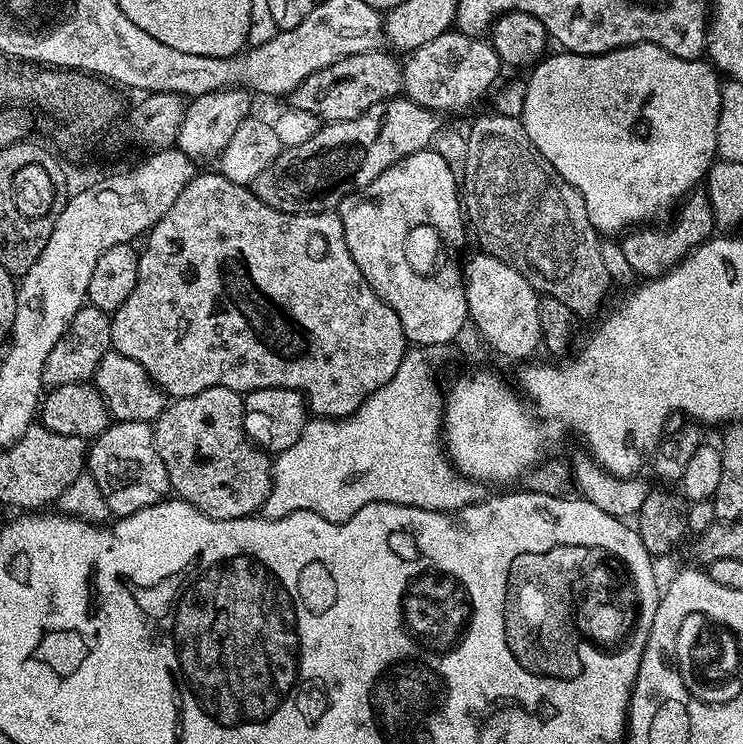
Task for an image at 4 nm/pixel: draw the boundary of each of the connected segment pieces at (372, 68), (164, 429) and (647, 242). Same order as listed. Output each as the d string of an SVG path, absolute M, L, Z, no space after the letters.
M373 50L342 58L318 70L292 91L290 104L298 111L310 111L324 122L353 120L370 110L370 106L399 97L403 92L404 70L401 61L387 56L384 50Z
M214 386L213 388L207 388L202 390L198 394L193 396L181 396L173 399L171 403L164 409L164 413L161 414L154 421L154 431L156 433L156 449L158 454L162 454L162 462L166 462L166 474L170 478L170 489L179 499L192 504L198 510L202 510L202 514L206 514L210 518L215 520L237 520L243 516L255 516L263 509L266 498L270 494L272 489L272 465L273 461L270 459L269 453L265 449L257 446L250 439L247 432L244 430L244 401L241 393L230 390L229 388L223 388L222 386Z
M693 190L689 192L680 201L675 216L676 225L673 226L669 236L663 236L660 232L651 232L651 227L648 226L636 226L623 233L619 246L622 254L626 254L626 262L630 262L633 273L637 277L664 276L675 264L679 264L689 252L693 251L697 244L703 244L713 235L714 221L707 191Z

